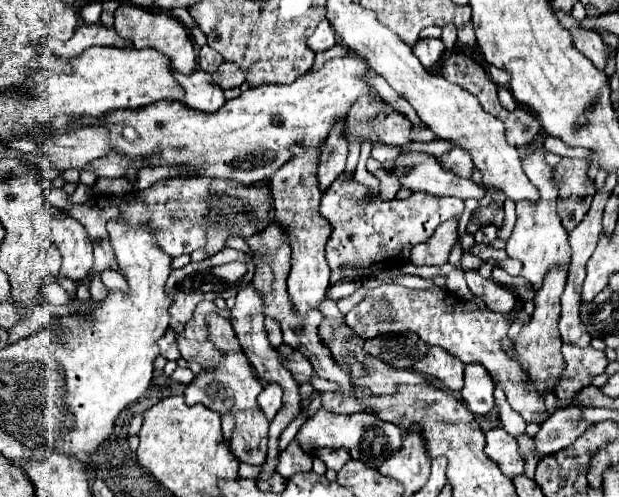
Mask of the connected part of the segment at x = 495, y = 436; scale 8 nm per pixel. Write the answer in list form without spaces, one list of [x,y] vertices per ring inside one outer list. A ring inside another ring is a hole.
[[[491,428],[485,432],[485,438],[487,456],[499,464],[505,476],[513,480],[515,476],[525,474],[525,458],[517,450],[517,440],[513,436],[509,436],[503,428]]]

